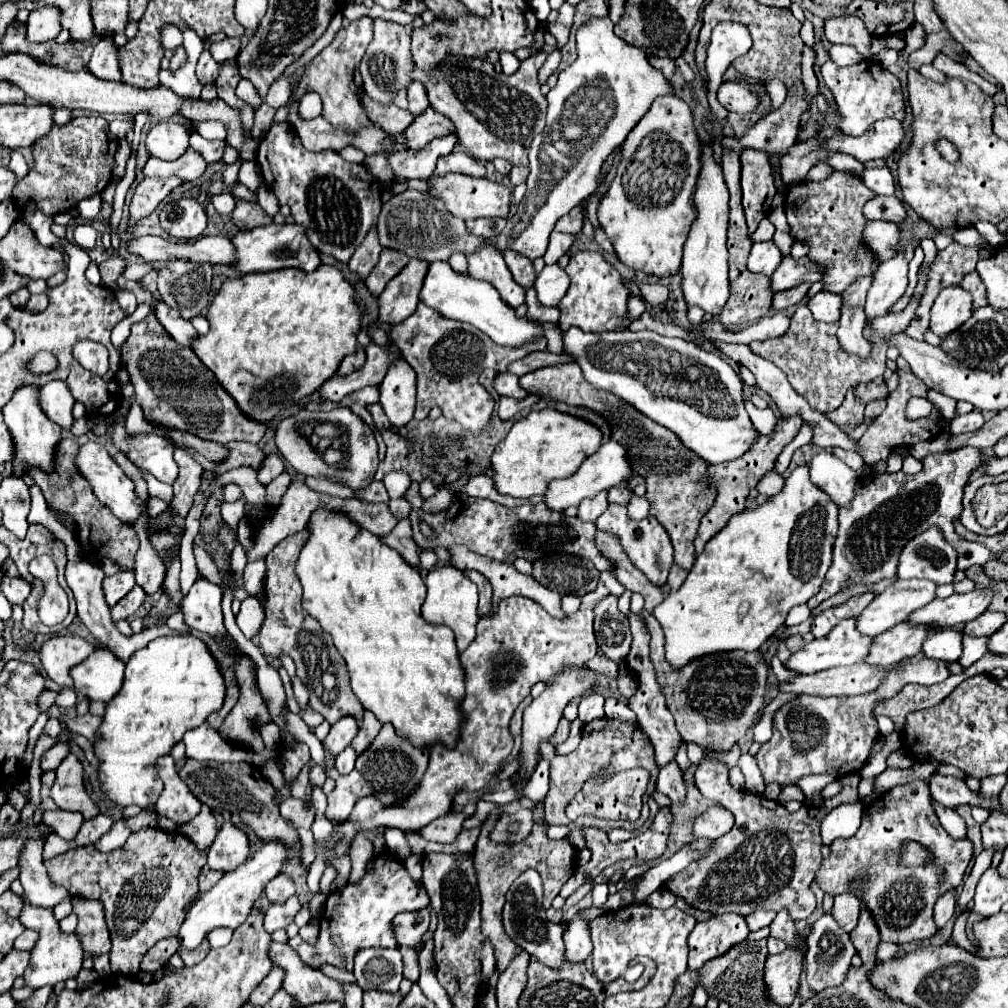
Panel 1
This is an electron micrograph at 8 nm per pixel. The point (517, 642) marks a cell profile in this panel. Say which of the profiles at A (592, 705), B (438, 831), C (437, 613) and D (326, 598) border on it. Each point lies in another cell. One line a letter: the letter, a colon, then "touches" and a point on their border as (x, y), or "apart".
A: apart
B: touches (435, 818)
C: touches (474, 638)
D: touches (459, 708)

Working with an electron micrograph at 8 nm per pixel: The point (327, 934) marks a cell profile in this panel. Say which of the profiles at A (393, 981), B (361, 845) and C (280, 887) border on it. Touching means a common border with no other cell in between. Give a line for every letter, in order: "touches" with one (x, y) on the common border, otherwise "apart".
A: touches (367, 949)
B: touches (358, 880)
C: apart

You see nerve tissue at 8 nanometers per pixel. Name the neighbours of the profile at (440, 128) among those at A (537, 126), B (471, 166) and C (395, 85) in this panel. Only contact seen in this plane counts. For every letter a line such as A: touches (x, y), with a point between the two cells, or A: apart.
A: touches (445, 116)
B: apart
C: apart

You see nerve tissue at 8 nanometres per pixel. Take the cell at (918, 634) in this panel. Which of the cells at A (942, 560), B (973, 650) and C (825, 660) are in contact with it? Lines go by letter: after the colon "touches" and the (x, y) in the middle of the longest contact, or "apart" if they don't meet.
A: apart
B: apart
C: touches (869, 649)

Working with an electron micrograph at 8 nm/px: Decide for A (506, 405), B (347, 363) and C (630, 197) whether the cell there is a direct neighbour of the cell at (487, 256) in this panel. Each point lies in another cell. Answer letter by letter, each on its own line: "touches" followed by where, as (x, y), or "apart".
A: apart
B: apart
C: apart

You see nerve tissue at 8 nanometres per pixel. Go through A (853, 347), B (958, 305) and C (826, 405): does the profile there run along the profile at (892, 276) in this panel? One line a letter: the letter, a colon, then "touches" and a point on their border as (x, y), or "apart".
A: touches (865, 314)
B: apart
C: touches (879, 317)

